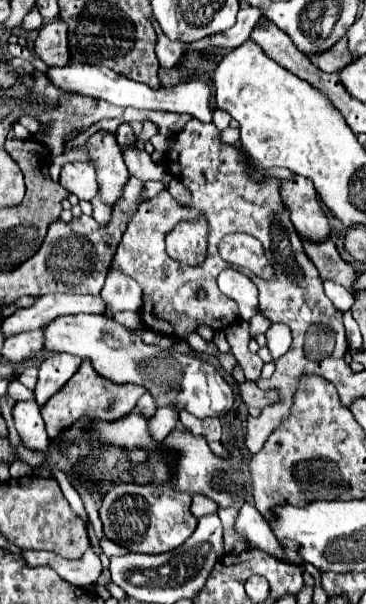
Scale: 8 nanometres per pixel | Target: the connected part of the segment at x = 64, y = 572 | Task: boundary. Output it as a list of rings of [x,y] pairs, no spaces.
[[[87,550],[79,560],[73,562],[53,552],[23,552],[23,556],[29,566],[51,566],[63,580],[81,588],[91,586],[101,574],[101,562],[93,550]]]

